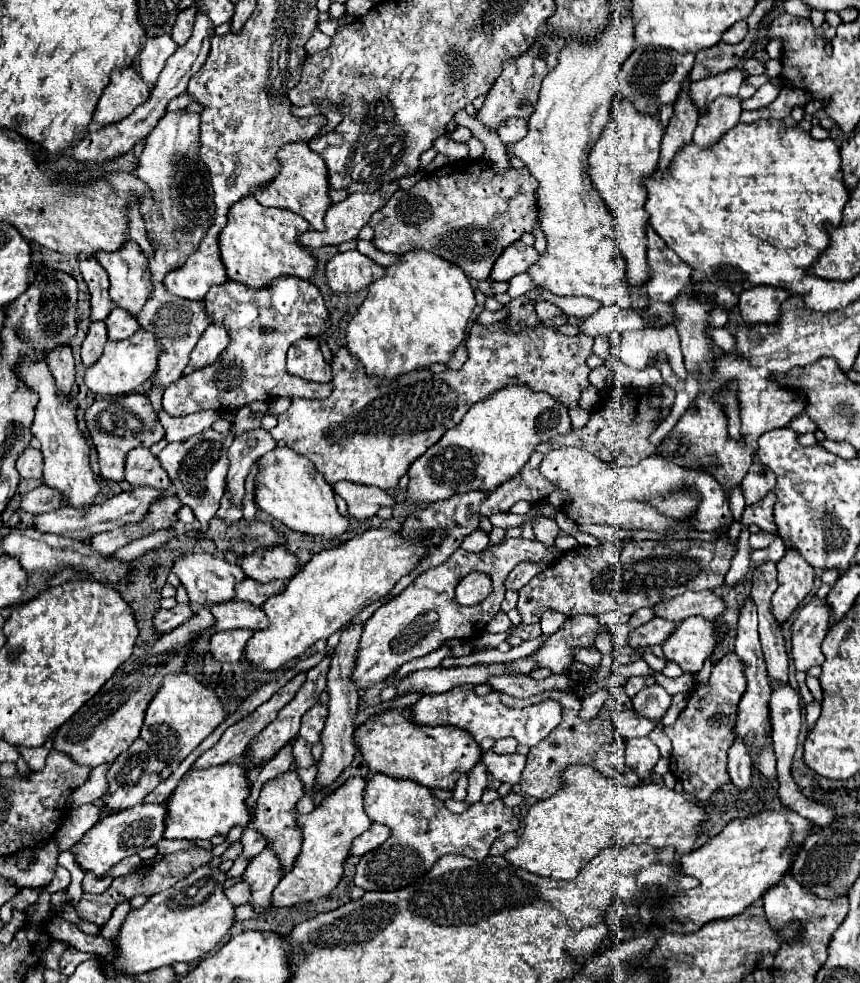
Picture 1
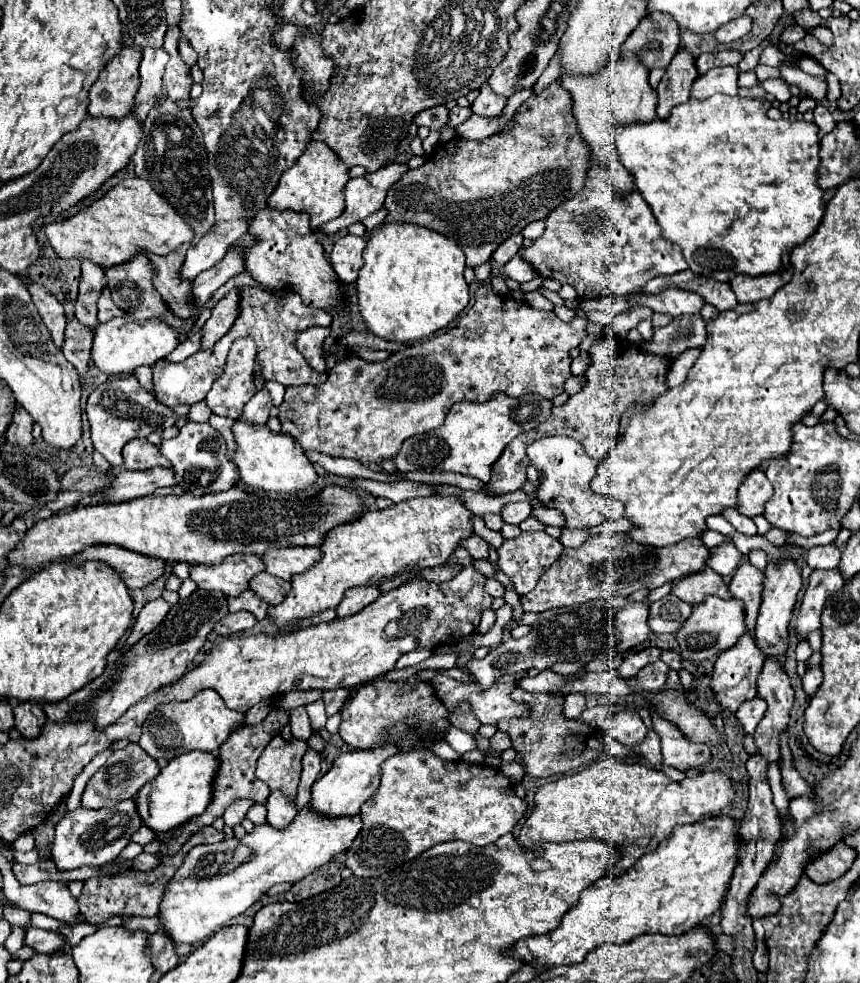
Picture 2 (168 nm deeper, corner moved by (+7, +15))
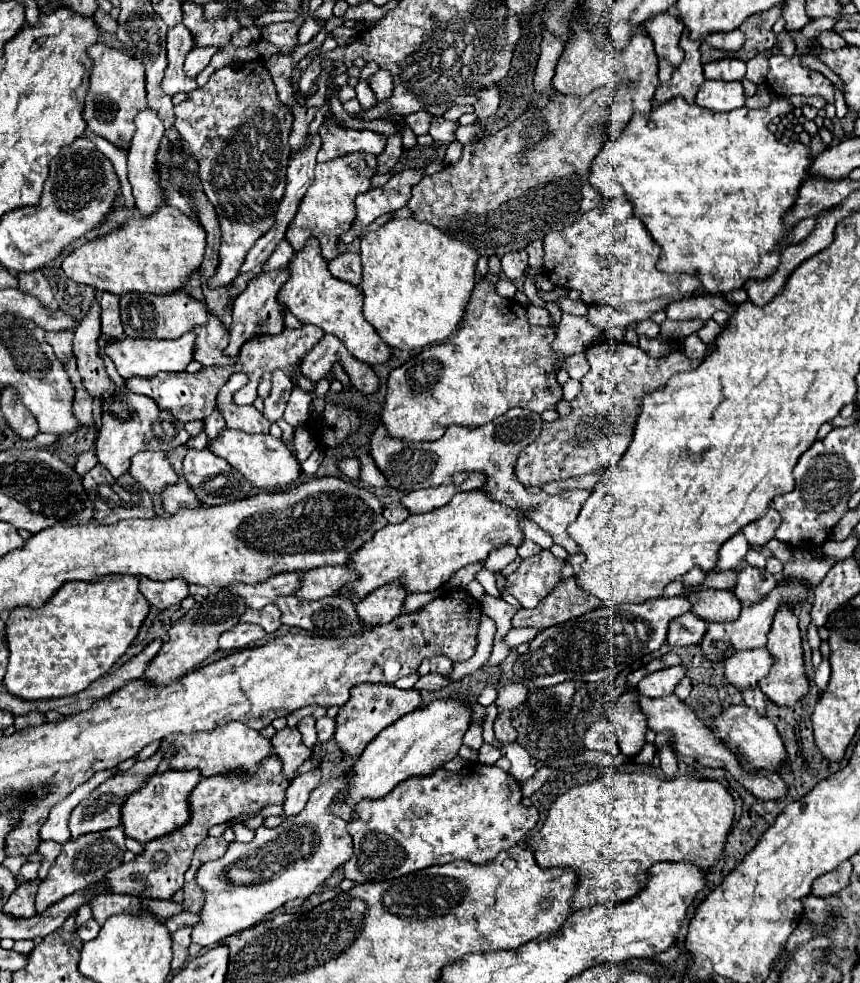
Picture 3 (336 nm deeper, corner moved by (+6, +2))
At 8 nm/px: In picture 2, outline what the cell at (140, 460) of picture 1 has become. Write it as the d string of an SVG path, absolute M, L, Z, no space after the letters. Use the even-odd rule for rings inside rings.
M147 439L129 441L123 447L125 469L129 471L147 471L153 467L171 467L171 463L161 455L159 447L151 445Z

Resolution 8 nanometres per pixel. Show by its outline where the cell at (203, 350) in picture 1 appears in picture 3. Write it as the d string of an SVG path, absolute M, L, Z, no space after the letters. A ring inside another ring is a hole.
M278 268L278 270L270 272L270 274L262 274L262 276L254 278L254 280L250 280L248 286L246 286L246 290L240 296L236 296L234 308L232 308L232 326L228 328L230 342L224 348L224 354L236 356L238 350L240 350L240 346L248 338L252 338L256 334L278 334L280 330L284 330L284 322L282 322L282 310L284 310L284 306L278 302L276 296L278 296L280 286L286 280L288 280L288 270Z

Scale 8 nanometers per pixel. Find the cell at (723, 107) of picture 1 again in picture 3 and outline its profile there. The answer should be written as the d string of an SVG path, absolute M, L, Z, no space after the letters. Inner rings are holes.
M706 80L696 96L696 104L708 108L712 112L728 112L734 108L744 106L744 90L742 82L720 82L720 80Z

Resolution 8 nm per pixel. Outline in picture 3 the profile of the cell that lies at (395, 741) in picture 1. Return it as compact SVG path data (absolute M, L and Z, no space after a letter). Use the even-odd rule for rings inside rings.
M358 684L350 692L350 700L340 708L336 716L336 734L334 740L340 746L340 750L354 760L362 754L366 744L386 728L386 724L394 724L398 718L404 714L414 712L420 708L420 692L410 688L410 690L400 690L396 686L386 686L386 684Z

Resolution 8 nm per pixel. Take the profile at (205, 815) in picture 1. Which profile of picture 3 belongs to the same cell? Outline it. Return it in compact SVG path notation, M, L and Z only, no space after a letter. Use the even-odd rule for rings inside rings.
M166 770L164 774L154 774L148 778L146 786L134 794L130 794L122 808L122 826L126 836L146 844L154 838L166 836L172 830L184 826L190 820L190 792L202 780L200 770Z

